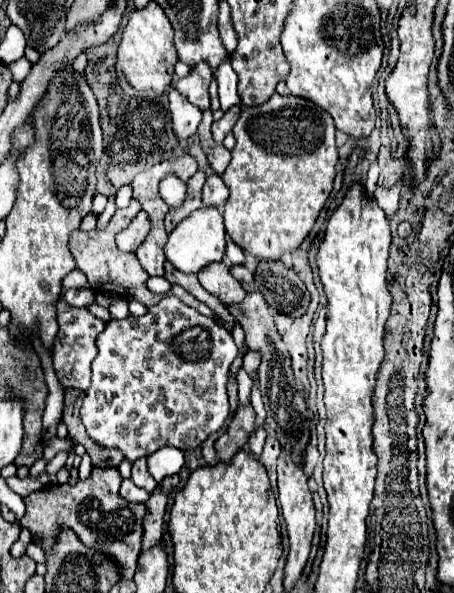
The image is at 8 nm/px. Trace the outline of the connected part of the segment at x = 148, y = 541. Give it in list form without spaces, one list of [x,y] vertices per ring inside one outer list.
[[[176,476],[164,478],[158,488],[150,494],[148,502],[146,502],[146,516],[144,516],[144,536],[142,536],[142,546],[152,548],[154,544],[158,544],[162,540],[162,524],[164,524],[164,512],[166,512],[166,504],[168,504],[168,496],[174,490],[174,486],[178,484]]]

